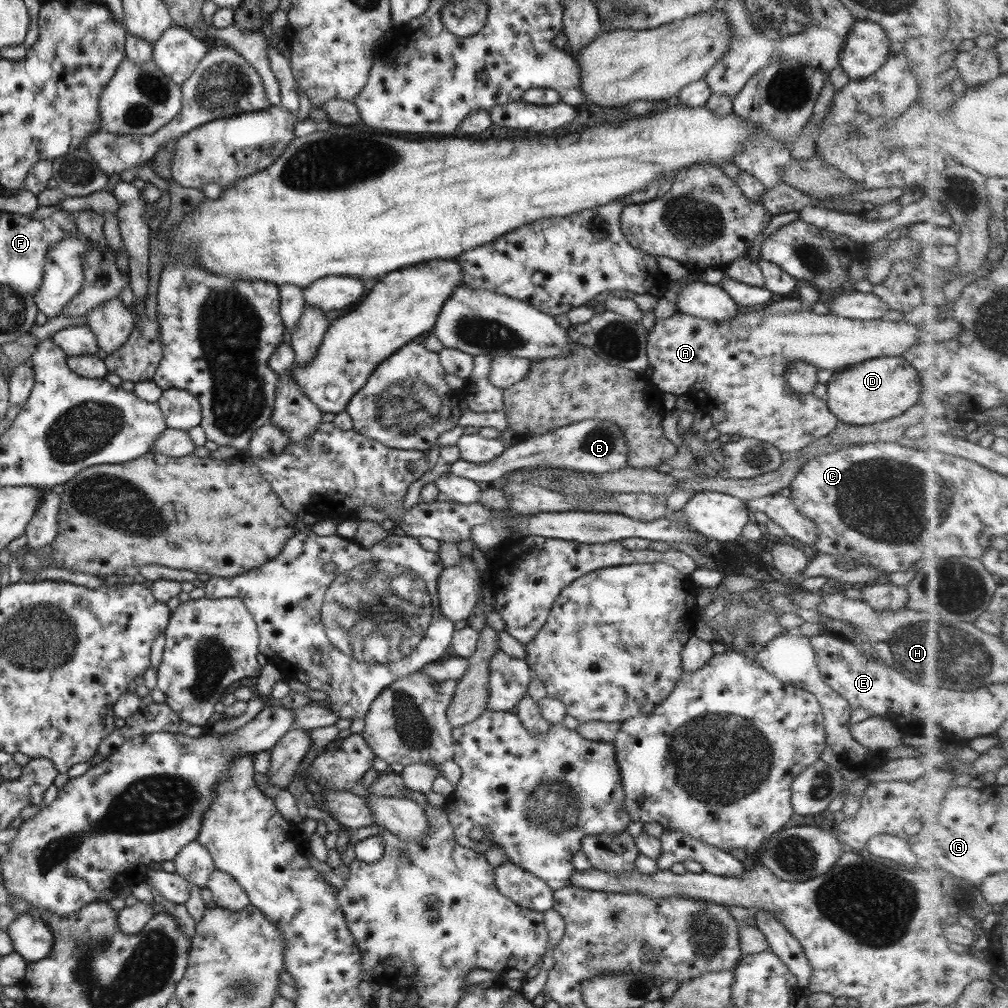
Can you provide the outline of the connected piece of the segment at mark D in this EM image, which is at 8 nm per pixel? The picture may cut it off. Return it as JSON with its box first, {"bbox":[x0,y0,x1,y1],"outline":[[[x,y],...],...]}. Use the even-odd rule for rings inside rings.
{"bbox":[826,357,920,425],"outline":[[[902,357],[862,360],[837,373],[826,383],[826,407],[839,423],[870,425],[881,421],[895,423],[899,414],[913,414],[920,391],[918,372]]]}

